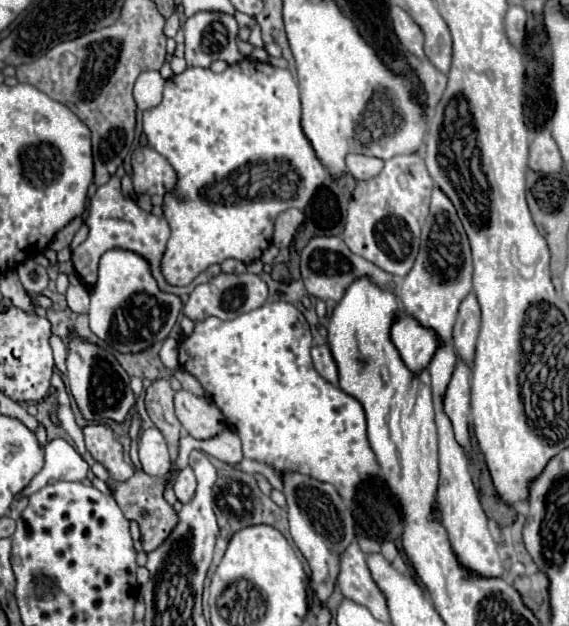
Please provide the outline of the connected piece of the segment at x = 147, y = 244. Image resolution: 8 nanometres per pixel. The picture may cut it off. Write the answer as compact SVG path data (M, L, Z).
M111 176L111 180L103 186L97 188L95 196L89 200L89 210L87 210L87 226L89 226L89 236L87 240L77 246L73 250L73 266L75 266L75 272L77 276L81 278L81 282L91 288L95 286L95 278L97 278L97 266L99 266L99 258L107 252L107 250L135 250L135 254L143 254L143 258L147 258L147 264L149 264L149 270L153 274L153 278L157 280L157 286L159 290L163 292L169 292L169 294L175 294L175 296L181 296L181 294L189 295L194 288L204 282L209 282L211 278L219 276L221 274L221 266L209 266L205 272L201 272L187 288L175 288L175 286L169 286L161 272L159 272L159 262L161 262L161 256L165 252L165 244L169 240L169 226L167 226L167 220L165 218L159 218L151 212L145 212L141 210L131 198L125 198L121 194L121 182L117 176Z

